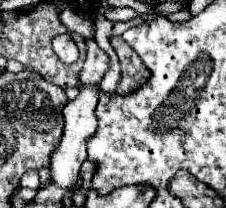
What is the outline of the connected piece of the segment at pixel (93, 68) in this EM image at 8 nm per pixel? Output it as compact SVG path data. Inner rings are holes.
M86 38L86 62L80 74L82 84L98 84L108 70L108 56L98 48L94 38Z

